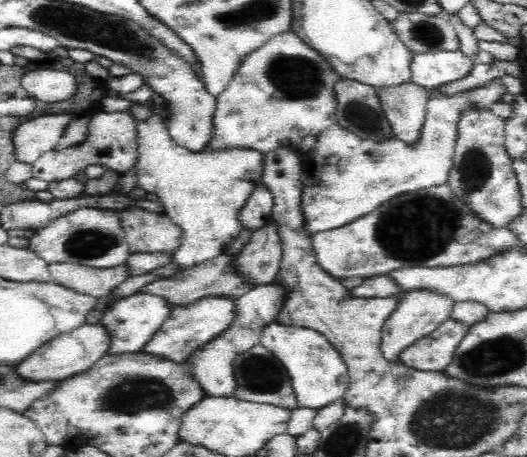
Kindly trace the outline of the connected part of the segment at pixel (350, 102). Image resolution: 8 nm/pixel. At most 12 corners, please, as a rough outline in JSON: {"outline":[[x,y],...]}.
{"outline":[[335,87],[337,122],[362,140],[395,136],[377,90]]}

